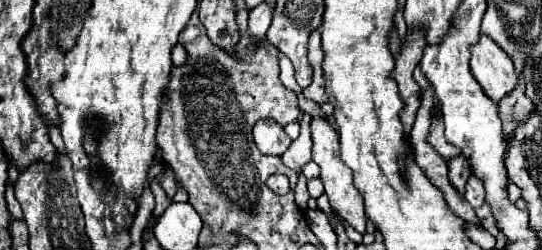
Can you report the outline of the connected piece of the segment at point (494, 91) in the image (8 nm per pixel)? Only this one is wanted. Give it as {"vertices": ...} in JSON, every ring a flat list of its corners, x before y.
{"vertices":[[479,35,479,41,469,47,471,73,479,81,481,89,493,101,499,101,509,93,517,81,513,61,505,51,487,35]]}

